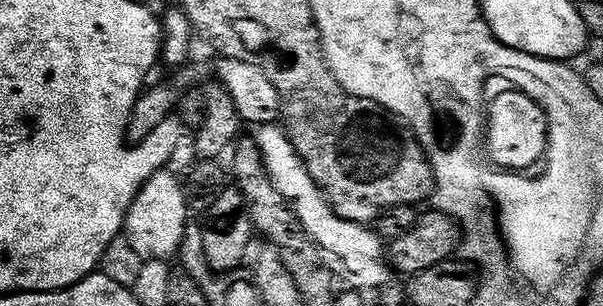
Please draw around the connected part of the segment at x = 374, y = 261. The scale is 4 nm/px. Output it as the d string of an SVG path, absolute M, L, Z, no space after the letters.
M266 124L255 129L256 147L260 149L260 157L268 171L272 184L292 207L296 221L312 240L312 245L320 252L322 262L337 281L345 280L352 290L360 288L380 288L390 277L390 265L386 259L386 248L379 236L371 227L355 224L342 218L333 210L324 192L310 178L300 156L288 141L287 131L276 124Z

